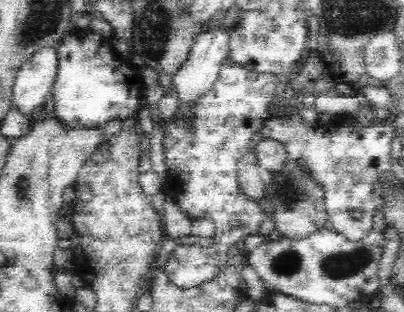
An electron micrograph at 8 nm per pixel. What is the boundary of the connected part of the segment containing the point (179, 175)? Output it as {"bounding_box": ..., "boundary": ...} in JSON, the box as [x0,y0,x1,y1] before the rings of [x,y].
{"bounding_box":[163,55,282,288],"boundary":[[[229,55],[226,59],[224,59],[224,61],[222,61],[216,83],[213,83],[212,87],[206,89],[206,91],[202,92],[201,95],[198,95],[196,99],[189,101],[179,99],[176,111],[172,113],[172,117],[168,119],[168,122],[164,127],[163,150],[167,167],[167,179],[165,180],[167,196],[192,220],[206,219],[210,221],[215,228],[210,246],[203,247],[197,244],[191,244],[190,246],[178,246],[173,250],[165,266],[165,275],[168,276],[169,281],[176,288],[194,288],[196,285],[212,281],[212,279],[214,279],[213,277],[215,277],[217,273],[225,267],[225,264],[228,263],[228,253],[232,247],[241,246],[248,237],[259,234],[260,225],[262,225],[265,219],[265,213],[260,202],[261,200],[252,198],[250,195],[247,195],[246,191],[243,190],[242,184],[239,183],[239,170],[237,163],[240,157],[242,157],[242,155],[244,155],[244,153],[246,153],[246,151],[248,151],[248,149],[254,144],[258,138],[259,131],[264,127],[264,123],[266,123],[267,119],[271,117],[270,105],[272,105],[272,99],[274,99],[274,93],[276,93],[276,85],[278,85],[280,78],[282,77],[280,75],[276,75],[275,72],[260,71],[259,68],[256,68],[255,66],[246,66],[246,64],[240,63],[239,60],[236,60]]]}

